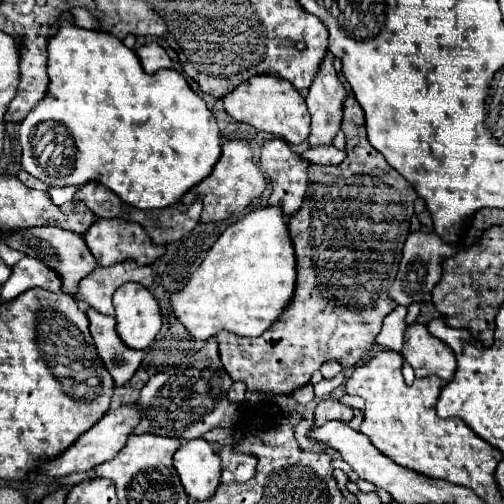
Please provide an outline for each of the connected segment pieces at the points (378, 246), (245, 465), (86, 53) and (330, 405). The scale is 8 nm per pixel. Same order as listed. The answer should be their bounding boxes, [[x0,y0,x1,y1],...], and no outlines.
[[217,97,417,395],[217,447,257,483],[19,11,221,209],[313,399,355,425]]

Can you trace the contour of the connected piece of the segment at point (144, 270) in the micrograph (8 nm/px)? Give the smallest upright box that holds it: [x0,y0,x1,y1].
[75,261,153,315]

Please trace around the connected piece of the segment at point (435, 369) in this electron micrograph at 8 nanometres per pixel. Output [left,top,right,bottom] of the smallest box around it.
[401,323,455,381]

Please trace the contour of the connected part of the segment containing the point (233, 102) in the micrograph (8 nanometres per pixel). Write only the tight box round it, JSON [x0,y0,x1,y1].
[223,75,311,145]

